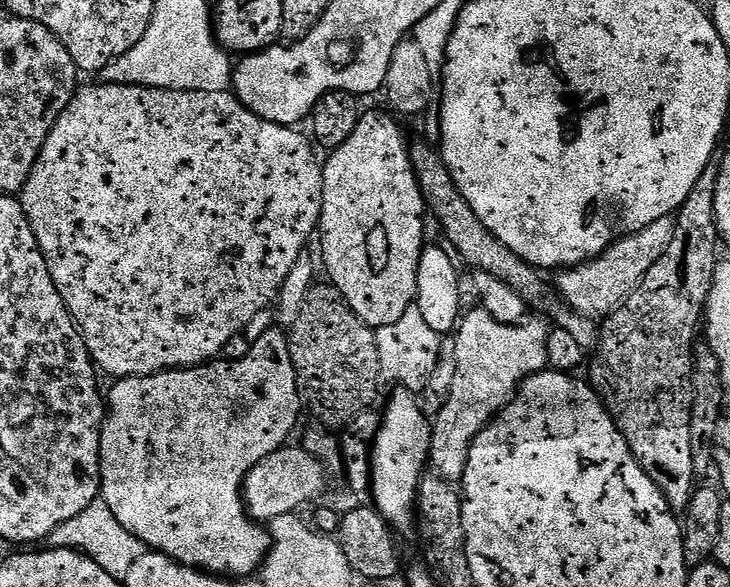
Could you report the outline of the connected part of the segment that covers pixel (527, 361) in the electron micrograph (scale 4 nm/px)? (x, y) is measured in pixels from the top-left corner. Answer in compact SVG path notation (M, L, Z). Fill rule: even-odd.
M476 306L473 312L463 313L454 333L456 349L452 356L456 359L456 369L452 372L452 385L436 416L436 424L431 425L430 468L440 479L463 481L466 462L470 458L470 446L480 432L511 402L526 377L548 368L546 338L549 331L549 321L544 318L503 324L495 320L483 306Z

